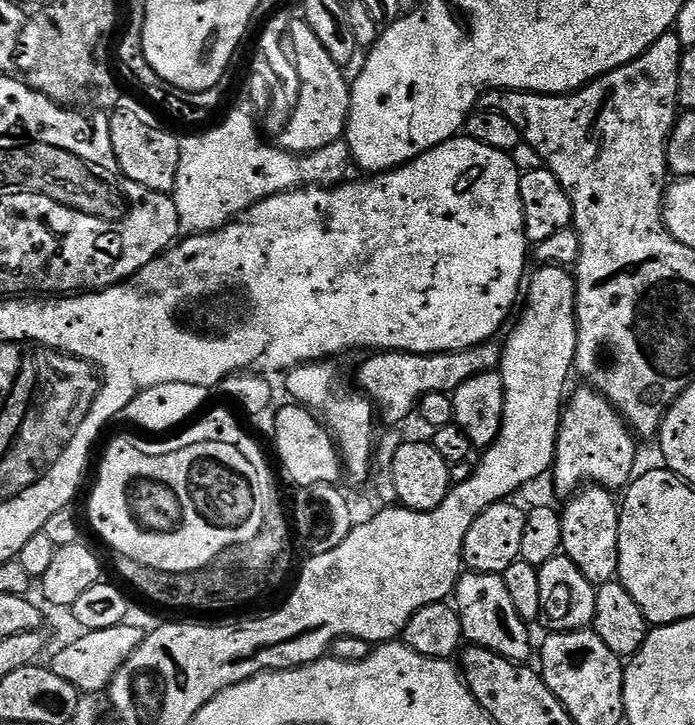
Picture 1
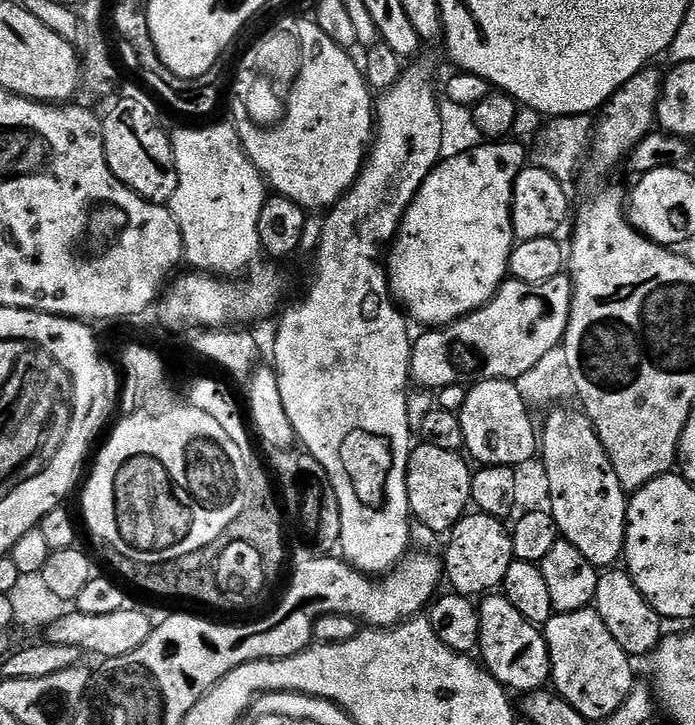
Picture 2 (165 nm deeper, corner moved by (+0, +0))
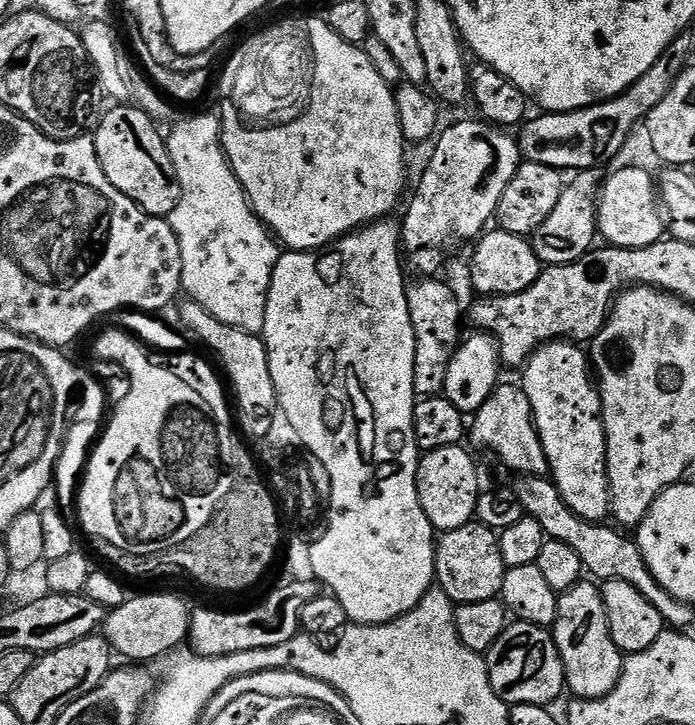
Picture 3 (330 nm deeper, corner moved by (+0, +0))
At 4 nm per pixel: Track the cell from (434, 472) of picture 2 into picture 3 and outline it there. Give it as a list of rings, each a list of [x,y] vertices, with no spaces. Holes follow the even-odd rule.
[[[467,447],[443,448],[421,455],[416,485],[418,486],[418,502],[422,502],[422,510],[437,533],[458,530],[458,526],[473,523],[477,515],[476,507],[482,493],[480,476],[476,473],[476,464],[467,452]]]

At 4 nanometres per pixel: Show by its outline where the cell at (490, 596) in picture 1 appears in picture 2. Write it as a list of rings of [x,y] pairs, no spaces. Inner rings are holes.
[[[502,594],[485,595],[479,601],[478,607],[480,609],[478,656],[483,667],[505,690],[520,692],[519,694],[541,691],[552,678],[550,650],[544,641],[543,631],[537,625],[526,622],[526,618],[522,618],[522,614],[518,614],[518,610],[514,610],[514,606],[510,606],[510,602]]]

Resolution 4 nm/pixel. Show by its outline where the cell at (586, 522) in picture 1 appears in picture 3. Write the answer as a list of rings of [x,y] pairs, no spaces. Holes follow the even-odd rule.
[[[567,339],[552,340],[542,344],[522,369],[524,381],[522,387],[526,398],[530,398],[532,421],[536,424],[536,433],[540,436],[542,450],[548,459],[550,479],[555,484],[562,502],[578,514],[578,518],[593,522],[609,519],[612,499],[608,489],[608,459],[606,458],[606,438],[604,437],[604,420],[600,416],[600,393],[590,371],[590,360],[579,343]]]

